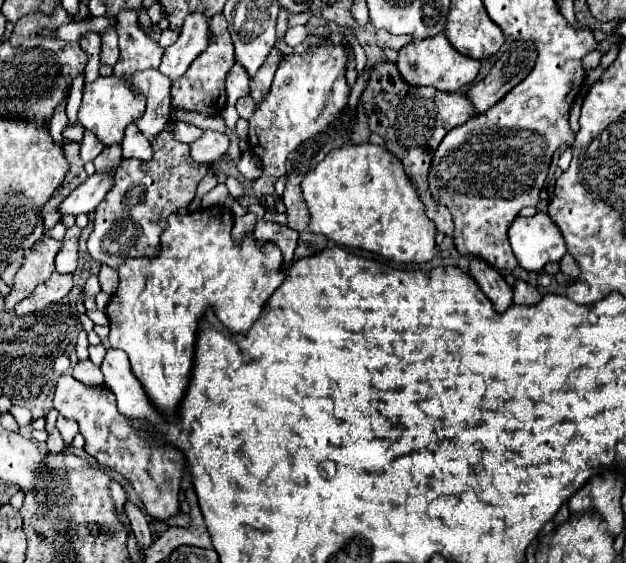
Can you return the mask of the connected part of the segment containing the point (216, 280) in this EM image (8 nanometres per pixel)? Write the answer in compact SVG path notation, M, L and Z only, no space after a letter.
M220 205L186 215L170 215L168 227L162 233L158 255L142 259L128 257L118 269L120 285L106 307L106 315L110 319L108 339L112 349L122 349L128 355L134 375L144 385L154 407L160 409L168 421L176 419L176 407L184 397L184 387L194 361L196 329L204 311L212 307L228 329L238 333L246 331L260 317L272 291L284 281L284 275L280 273L282 257L278 247L274 243L256 243L254 233L234 241L230 235L232 227L232 213Z

